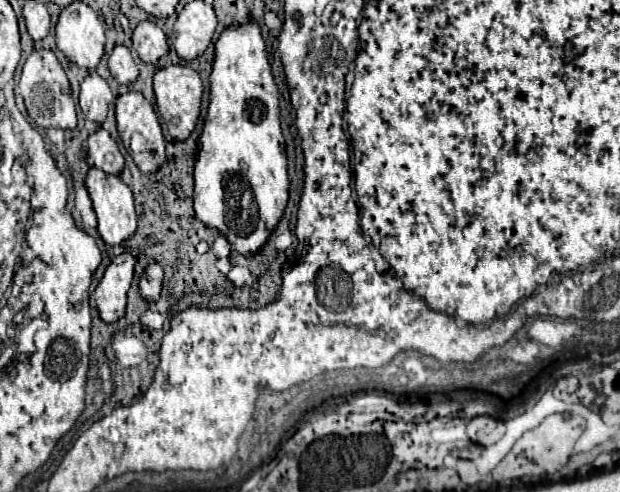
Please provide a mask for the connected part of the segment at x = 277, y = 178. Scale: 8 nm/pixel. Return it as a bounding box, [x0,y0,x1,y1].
[195,19,289,255]

